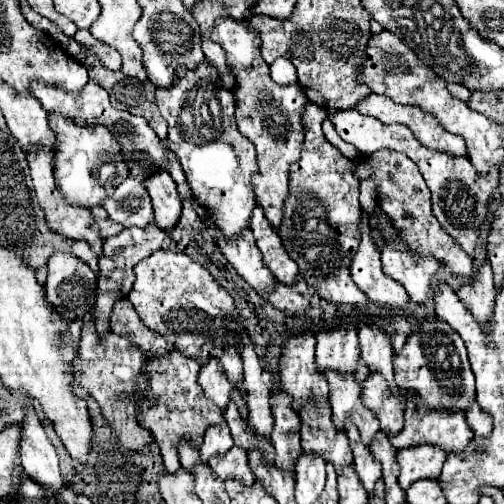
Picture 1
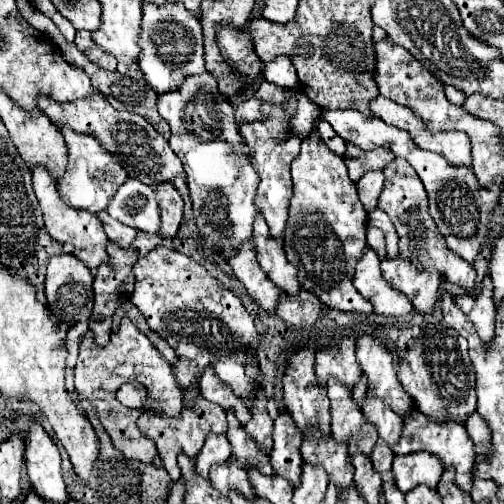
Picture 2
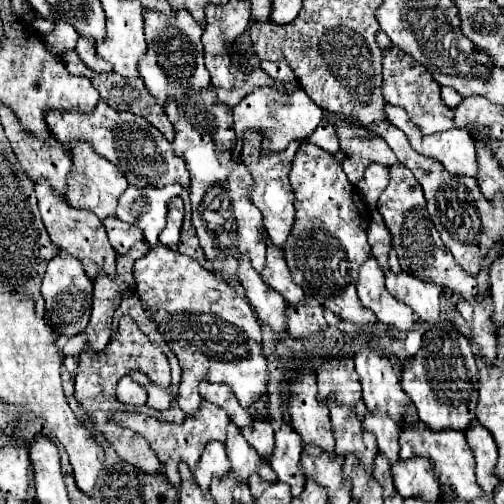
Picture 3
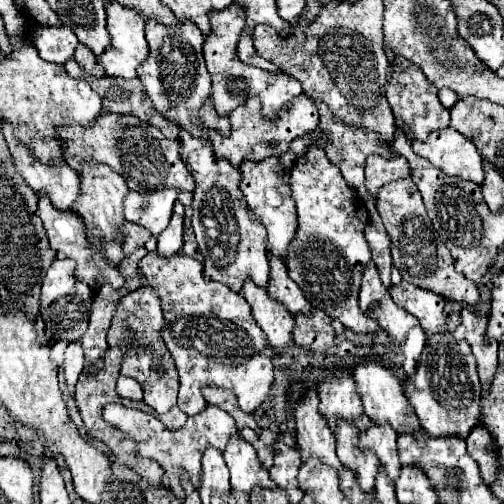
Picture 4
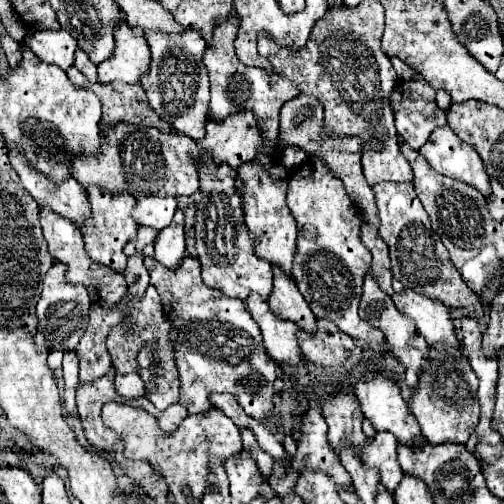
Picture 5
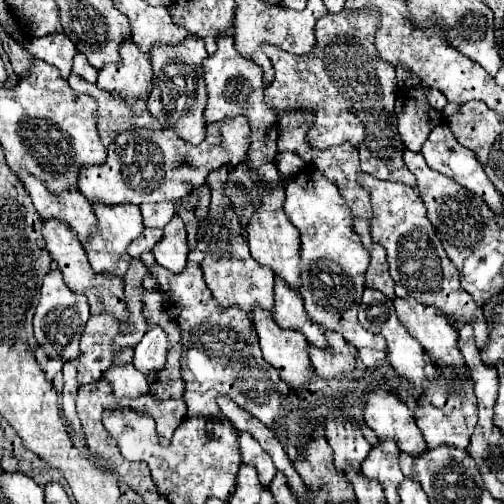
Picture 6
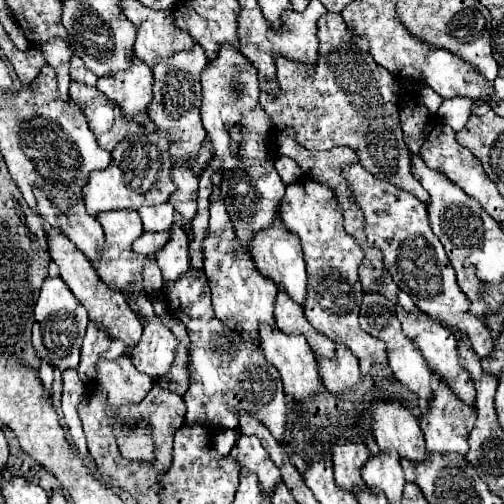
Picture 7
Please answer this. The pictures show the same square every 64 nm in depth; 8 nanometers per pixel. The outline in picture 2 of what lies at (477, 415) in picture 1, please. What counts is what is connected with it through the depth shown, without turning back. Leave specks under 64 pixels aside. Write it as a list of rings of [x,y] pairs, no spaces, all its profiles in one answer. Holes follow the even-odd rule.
[[[476,412],[468,418],[468,424],[466,426],[466,432],[470,436],[470,440],[474,442],[474,446],[478,448],[484,448],[486,450],[486,456],[490,452],[490,446],[492,446],[492,436],[488,432],[488,426],[484,424],[484,420],[480,420],[480,416],[476,416]]]

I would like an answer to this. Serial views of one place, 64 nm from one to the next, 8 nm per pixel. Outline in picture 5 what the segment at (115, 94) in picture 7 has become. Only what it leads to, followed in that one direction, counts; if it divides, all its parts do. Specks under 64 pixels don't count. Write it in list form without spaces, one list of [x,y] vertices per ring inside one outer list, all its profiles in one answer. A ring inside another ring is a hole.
[[[122,22],[120,28],[116,28],[114,40],[116,48],[112,58],[104,60],[104,64],[98,66],[98,82],[140,84],[140,78],[148,74],[150,66],[150,48],[146,44],[146,38],[140,30],[134,30]]]

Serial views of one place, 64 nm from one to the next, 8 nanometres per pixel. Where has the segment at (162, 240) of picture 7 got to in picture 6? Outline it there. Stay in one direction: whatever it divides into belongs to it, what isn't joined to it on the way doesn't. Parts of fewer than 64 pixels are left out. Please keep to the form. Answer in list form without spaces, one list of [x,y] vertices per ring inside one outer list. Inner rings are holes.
[[[144,228],[144,232],[128,246],[128,252],[132,254],[132,258],[140,258],[146,250],[152,250],[160,240],[162,240],[164,232],[156,230],[156,228]]]

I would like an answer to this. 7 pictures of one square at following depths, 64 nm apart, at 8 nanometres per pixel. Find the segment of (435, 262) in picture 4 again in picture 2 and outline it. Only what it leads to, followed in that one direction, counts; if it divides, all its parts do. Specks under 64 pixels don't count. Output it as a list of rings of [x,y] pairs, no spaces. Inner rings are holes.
[[[396,158],[382,172],[386,176],[386,182],[378,198],[378,208],[384,210],[390,216],[392,224],[396,226],[396,232],[400,236],[400,258],[408,260],[416,268],[434,268],[448,282],[462,286],[466,292],[472,292],[476,288],[476,272],[474,268],[468,268],[464,260],[458,260],[458,256],[450,252],[448,246],[444,244],[444,238],[440,236],[434,220],[428,214],[426,190],[420,178],[416,176],[414,168],[406,160]]]

